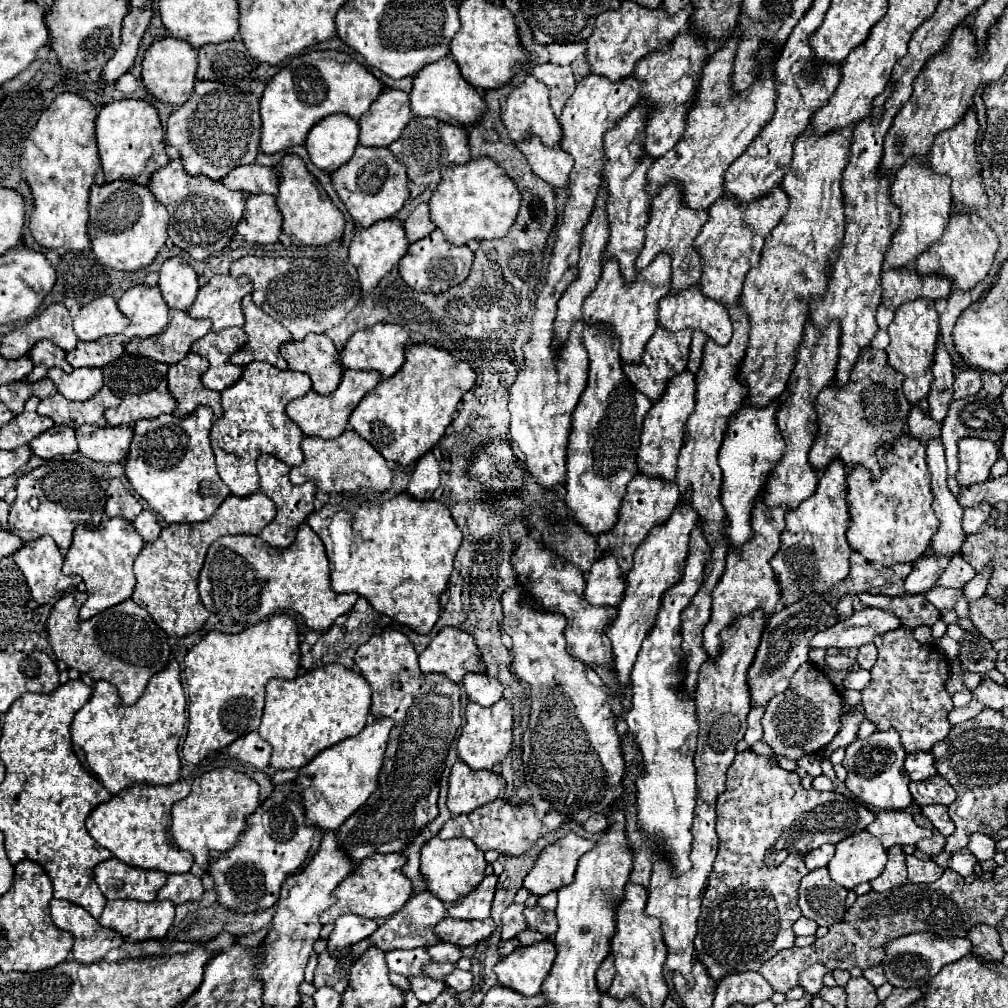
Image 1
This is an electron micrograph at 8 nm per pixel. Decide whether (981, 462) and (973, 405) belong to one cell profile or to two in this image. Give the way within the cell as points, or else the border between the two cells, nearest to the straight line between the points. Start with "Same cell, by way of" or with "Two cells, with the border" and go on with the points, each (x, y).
Two cells, with the border (958, 444), (958, 442), (961, 439), (972, 437), (980, 440), (990, 440), (990, 442), (993, 442), (999, 449)

